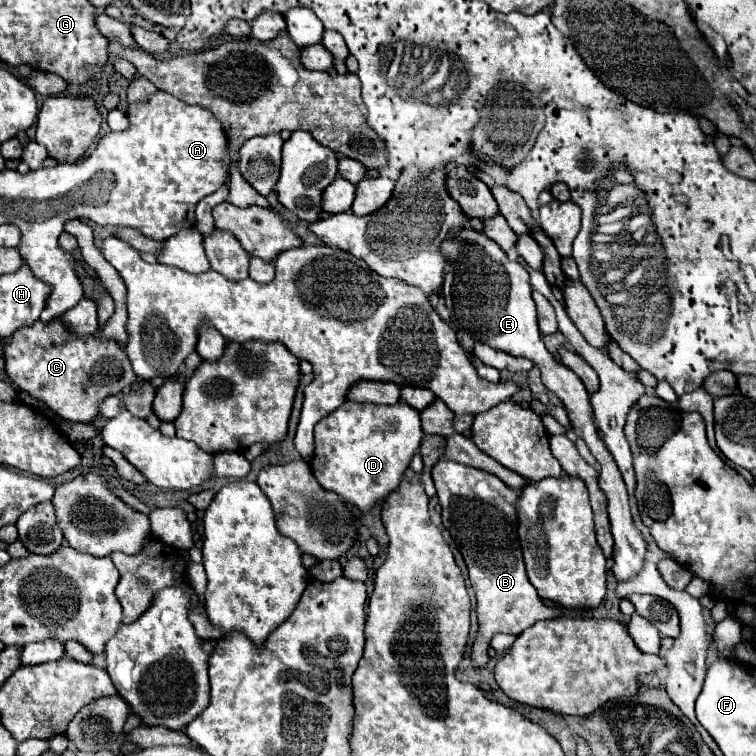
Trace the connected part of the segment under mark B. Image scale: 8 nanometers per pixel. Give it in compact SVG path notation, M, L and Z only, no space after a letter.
M438 461L432 469L432 479L442 507L442 523L450 531L468 565L470 583L476 593L480 629L472 647L472 661L476 665L484 665L488 661L488 641L494 633L517 636L540 619L560 617L562 611L558 607L544 605L526 577L522 549L518 543L518 493L496 475L456 461Z

